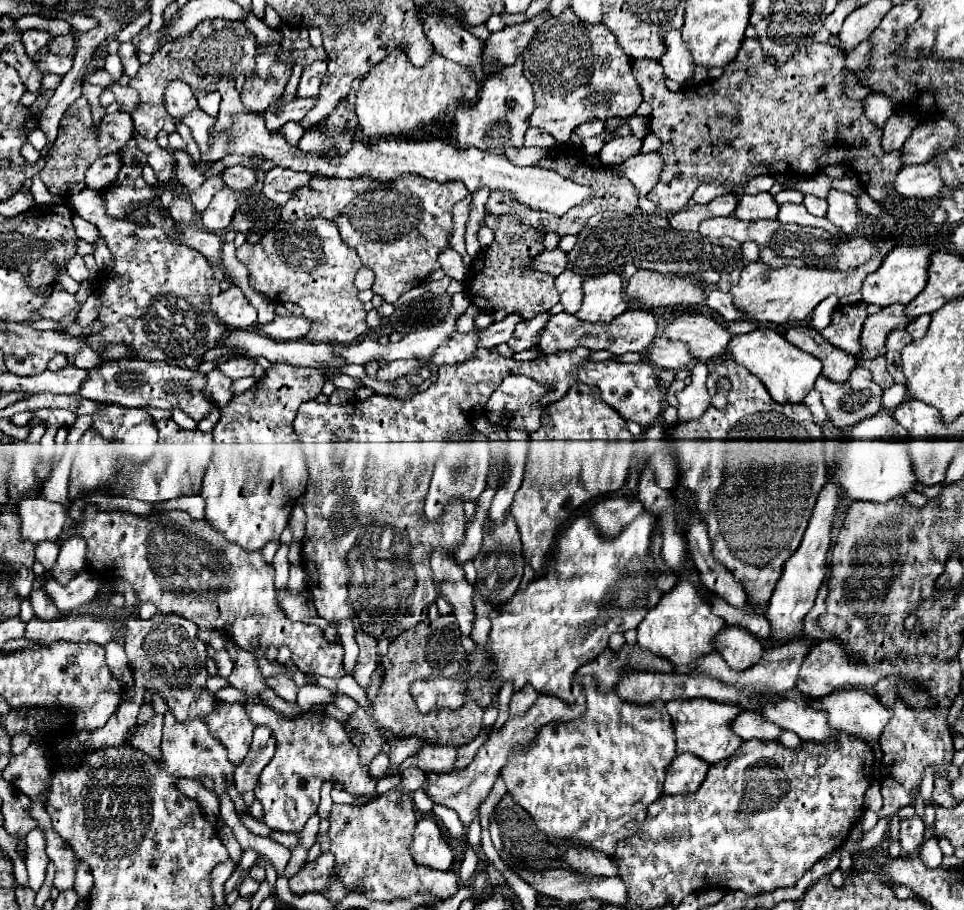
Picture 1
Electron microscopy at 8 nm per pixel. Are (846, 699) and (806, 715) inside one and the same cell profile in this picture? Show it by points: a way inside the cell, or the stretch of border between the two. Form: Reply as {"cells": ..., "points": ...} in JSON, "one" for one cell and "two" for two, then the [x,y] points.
{"cells":"two","points":[[812,700],[812,704],[817,709],[826,709],[830,724],[837,729],[841,729],[841,732]]}

